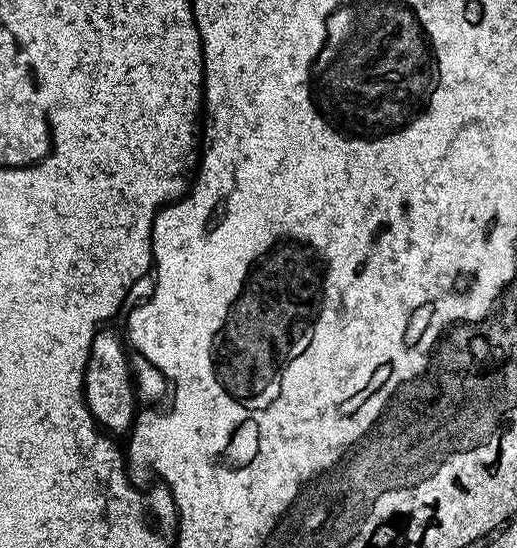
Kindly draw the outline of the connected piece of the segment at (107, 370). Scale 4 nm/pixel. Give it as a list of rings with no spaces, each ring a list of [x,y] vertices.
[[[102,326],[93,336],[84,371],[85,402],[94,421],[106,432],[120,437],[132,428],[137,414],[136,390],[133,388],[132,366],[126,346],[116,333]]]

